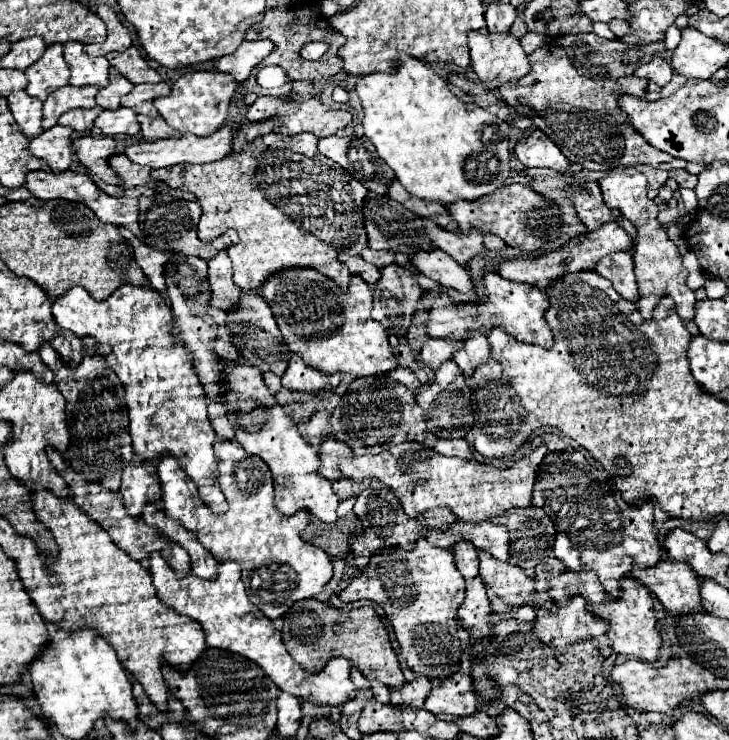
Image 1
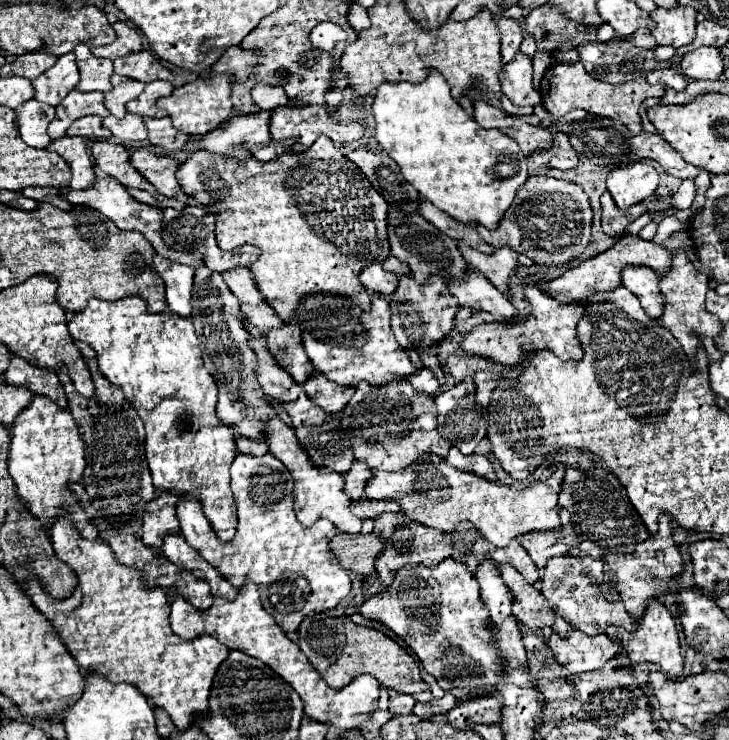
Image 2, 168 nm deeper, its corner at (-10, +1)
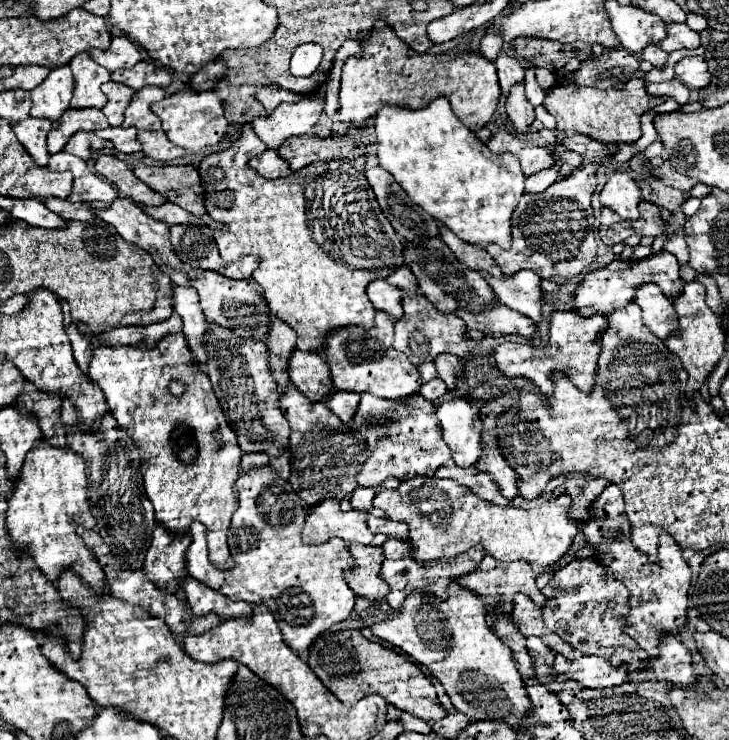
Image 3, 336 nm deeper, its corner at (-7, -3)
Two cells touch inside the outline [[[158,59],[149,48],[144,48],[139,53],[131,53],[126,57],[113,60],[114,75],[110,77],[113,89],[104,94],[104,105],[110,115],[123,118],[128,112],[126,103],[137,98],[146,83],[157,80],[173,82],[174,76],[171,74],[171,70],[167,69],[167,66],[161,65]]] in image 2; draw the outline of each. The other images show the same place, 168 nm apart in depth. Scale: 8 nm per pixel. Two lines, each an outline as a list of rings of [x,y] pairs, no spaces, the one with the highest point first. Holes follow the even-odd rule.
[[[144,48],[139,53],[131,53],[113,60],[114,74],[135,79],[143,84],[157,80],[173,82],[171,70],[161,65],[158,59],[149,48]]]
[[[114,74],[110,77],[111,91],[104,94],[104,105],[110,115],[123,118],[127,114],[126,103],[137,98],[145,88],[145,84],[135,79],[128,79]]]

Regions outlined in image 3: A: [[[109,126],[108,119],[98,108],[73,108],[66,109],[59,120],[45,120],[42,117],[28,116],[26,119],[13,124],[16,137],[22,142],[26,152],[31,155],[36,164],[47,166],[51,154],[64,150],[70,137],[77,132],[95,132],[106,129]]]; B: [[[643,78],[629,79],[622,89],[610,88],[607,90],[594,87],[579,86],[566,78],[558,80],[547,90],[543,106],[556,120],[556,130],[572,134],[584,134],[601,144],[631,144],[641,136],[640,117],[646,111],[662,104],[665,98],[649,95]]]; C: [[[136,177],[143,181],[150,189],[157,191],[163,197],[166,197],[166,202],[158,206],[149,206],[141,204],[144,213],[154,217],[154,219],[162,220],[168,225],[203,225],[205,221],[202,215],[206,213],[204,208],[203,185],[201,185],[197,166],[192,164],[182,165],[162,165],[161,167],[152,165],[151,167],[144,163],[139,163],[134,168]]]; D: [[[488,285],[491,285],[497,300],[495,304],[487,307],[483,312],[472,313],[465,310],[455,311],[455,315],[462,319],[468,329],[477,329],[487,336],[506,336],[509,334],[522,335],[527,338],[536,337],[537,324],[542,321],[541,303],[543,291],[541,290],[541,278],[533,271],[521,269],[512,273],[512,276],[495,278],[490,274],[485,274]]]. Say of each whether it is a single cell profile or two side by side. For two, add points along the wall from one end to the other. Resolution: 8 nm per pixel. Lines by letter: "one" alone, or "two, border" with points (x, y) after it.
A: two, border (53, 121), (46, 135), (46, 148), (51, 153)
B: one
C: two, border (166, 200), (174, 202), (201, 218)
D: two, border (497, 300), (521, 312), (536, 324)

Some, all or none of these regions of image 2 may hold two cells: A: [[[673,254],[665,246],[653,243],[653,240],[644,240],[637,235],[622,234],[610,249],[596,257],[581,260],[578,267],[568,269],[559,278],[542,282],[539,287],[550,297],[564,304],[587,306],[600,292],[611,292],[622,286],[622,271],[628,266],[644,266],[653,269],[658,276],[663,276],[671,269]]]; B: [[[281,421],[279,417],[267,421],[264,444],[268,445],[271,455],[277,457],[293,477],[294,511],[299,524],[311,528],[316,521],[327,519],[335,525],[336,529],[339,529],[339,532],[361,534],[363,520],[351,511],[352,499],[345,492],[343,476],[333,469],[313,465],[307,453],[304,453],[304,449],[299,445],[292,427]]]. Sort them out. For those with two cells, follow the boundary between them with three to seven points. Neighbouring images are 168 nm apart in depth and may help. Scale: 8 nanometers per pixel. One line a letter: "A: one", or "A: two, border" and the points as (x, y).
A: one
B: one

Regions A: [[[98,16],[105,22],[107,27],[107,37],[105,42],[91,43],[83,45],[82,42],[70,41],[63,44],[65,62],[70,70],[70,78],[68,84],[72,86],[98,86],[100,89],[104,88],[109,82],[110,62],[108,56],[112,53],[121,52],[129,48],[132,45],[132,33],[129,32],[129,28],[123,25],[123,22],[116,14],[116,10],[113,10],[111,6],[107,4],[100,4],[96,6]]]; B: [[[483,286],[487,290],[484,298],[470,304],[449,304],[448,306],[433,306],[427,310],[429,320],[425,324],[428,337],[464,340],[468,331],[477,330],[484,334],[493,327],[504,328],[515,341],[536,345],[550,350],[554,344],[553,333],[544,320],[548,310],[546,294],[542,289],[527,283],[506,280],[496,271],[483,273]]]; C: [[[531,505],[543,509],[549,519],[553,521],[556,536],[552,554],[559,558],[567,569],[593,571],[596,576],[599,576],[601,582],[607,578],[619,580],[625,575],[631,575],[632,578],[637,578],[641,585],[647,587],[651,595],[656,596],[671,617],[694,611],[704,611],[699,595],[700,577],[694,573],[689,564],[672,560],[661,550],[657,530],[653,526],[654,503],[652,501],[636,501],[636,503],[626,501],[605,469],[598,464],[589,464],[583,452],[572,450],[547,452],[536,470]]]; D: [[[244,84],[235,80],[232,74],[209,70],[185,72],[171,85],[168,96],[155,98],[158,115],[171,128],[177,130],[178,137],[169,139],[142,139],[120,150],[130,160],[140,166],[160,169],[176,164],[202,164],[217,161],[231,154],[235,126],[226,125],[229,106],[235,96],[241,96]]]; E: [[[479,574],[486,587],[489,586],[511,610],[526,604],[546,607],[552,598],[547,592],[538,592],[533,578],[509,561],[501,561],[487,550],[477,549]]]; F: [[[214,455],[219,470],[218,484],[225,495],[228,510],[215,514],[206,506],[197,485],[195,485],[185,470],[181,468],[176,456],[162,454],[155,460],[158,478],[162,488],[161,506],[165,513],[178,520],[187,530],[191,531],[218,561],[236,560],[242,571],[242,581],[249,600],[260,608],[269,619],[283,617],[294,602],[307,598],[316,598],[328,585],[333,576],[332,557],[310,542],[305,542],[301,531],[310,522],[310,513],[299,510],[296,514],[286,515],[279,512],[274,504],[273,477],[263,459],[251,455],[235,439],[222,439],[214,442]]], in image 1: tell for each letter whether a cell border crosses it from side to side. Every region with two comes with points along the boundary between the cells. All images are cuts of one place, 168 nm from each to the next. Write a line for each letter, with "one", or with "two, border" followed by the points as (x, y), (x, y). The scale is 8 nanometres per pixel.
A: two, border (84, 45), (84, 50), (90, 55), (107, 56)
B: one
C: two, border (664, 555), (649, 567), (635, 567), (630, 574)
D: two, border (225, 124), (208, 136), (197, 136), (192, 133), (184, 133), (179, 136)
E: one
F: one

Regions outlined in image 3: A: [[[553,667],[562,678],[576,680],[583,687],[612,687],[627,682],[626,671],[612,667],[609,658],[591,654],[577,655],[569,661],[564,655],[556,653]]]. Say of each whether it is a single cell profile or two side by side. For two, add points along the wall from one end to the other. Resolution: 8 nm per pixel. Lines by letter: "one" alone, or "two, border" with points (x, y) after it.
A: one

